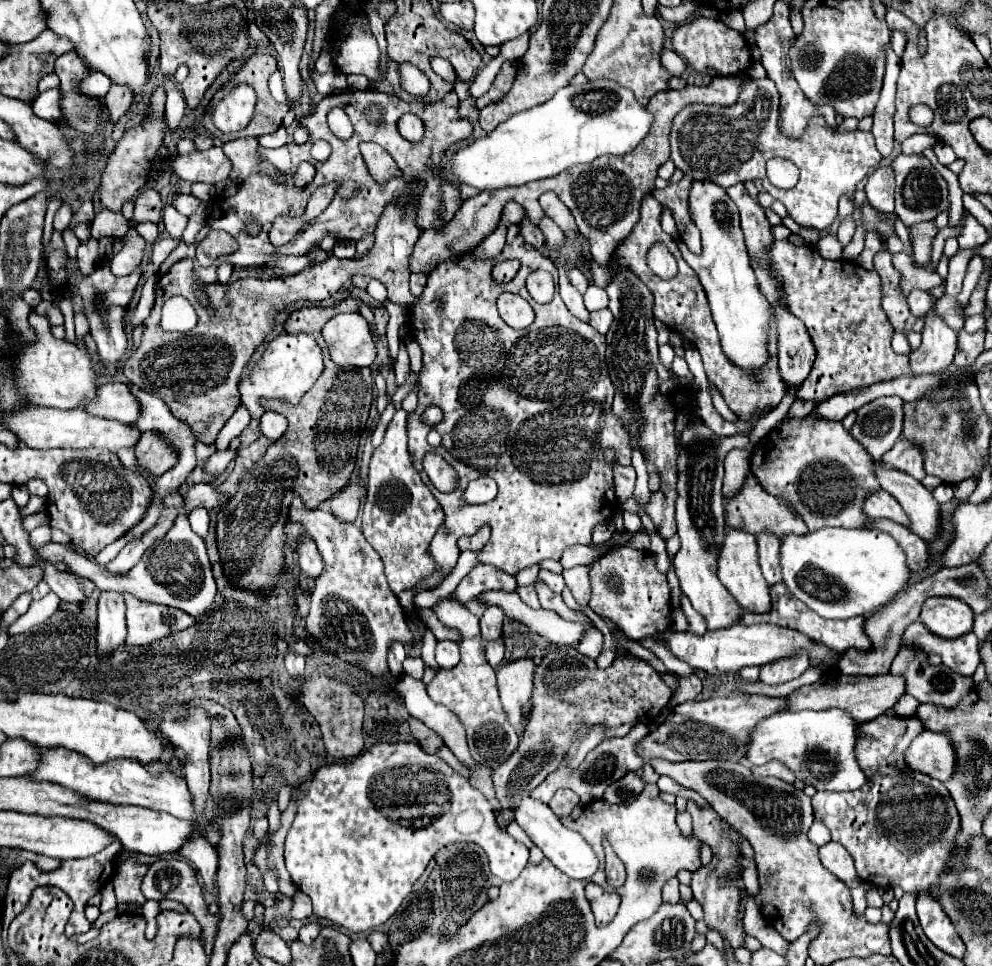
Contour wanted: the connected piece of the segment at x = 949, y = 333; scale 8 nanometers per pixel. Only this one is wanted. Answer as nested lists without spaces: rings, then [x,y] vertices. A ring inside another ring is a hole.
[[[927,314],[925,326],[923,326],[923,344],[917,350],[911,352],[911,370],[913,370],[913,374],[915,376],[933,374],[933,372],[939,372],[939,370],[947,368],[953,362],[955,350],[957,350],[957,332],[951,330],[941,318],[929,318],[929,314]]]

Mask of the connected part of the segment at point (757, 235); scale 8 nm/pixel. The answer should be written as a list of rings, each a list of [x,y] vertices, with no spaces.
[[[741,182],[727,188],[727,194],[731,196],[731,200],[737,204],[737,208],[741,212],[741,230],[743,230],[749,254],[765,260],[767,250],[773,242],[773,236],[769,230],[771,226],[765,216],[765,210],[759,204],[755,204],[755,200],[747,194],[747,190]]]

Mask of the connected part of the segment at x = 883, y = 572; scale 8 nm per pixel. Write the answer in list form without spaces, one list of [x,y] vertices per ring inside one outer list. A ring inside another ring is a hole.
[[[821,528],[807,536],[785,536],[781,540],[781,568],[789,592],[827,618],[873,614],[895,598],[911,578],[903,548],[891,534],[877,528]]]

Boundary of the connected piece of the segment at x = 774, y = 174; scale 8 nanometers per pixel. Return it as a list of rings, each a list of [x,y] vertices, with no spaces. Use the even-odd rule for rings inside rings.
[[[771,158],[767,160],[767,176],[777,188],[793,188],[799,180],[799,168],[791,160]]]

